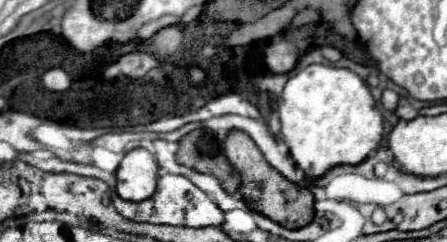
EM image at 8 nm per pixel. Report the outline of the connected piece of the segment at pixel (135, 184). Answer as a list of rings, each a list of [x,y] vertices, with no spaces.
[[[135,148],[125,154],[115,174],[117,174],[117,194],[123,200],[141,202],[155,192],[159,164],[155,162],[151,152]]]

